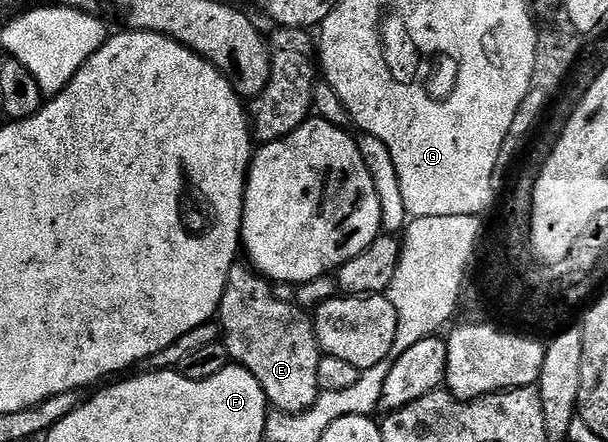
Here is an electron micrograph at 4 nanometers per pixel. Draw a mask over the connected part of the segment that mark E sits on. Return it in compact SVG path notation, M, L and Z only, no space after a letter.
M244 263L234 264L231 274L227 274L227 286L219 309L219 323L229 359L255 374L266 401L276 411L306 412L322 393L319 364L323 353L310 313L298 308L296 303L280 300L273 293L274 285Z

